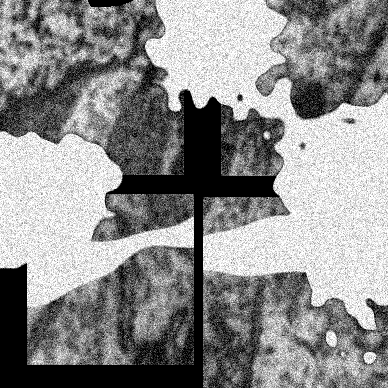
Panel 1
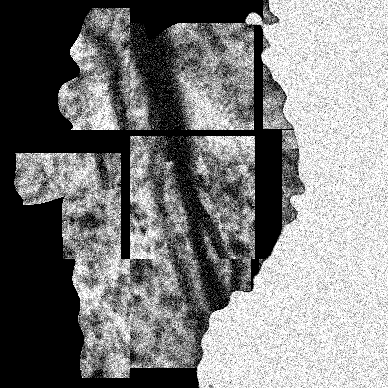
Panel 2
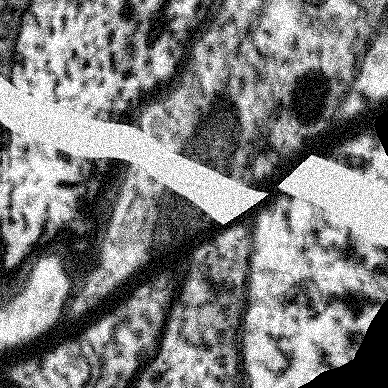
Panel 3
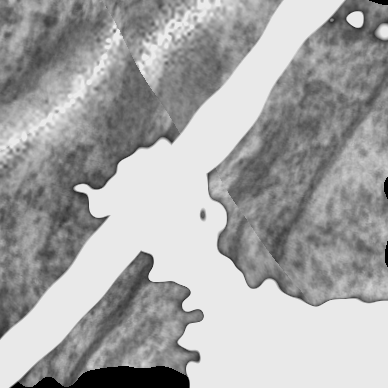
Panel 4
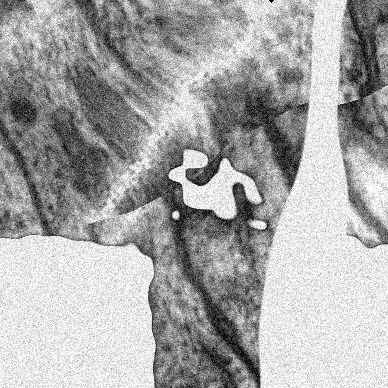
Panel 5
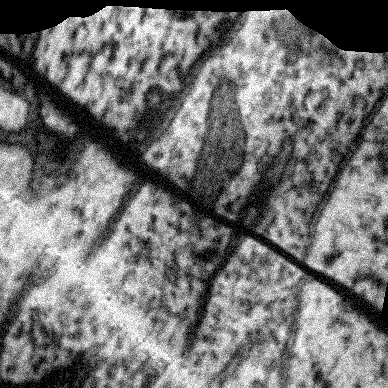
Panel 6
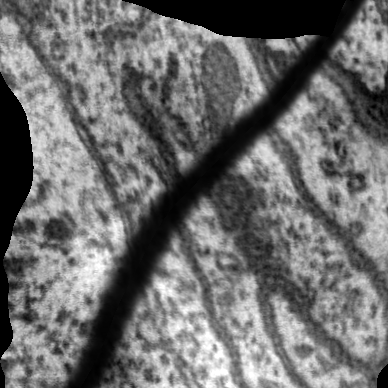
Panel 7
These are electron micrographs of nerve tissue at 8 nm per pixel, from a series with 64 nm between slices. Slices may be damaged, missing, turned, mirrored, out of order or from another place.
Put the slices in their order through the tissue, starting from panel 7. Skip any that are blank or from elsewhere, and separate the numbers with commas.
7, 2, 6, 4, 5, 1, 3

